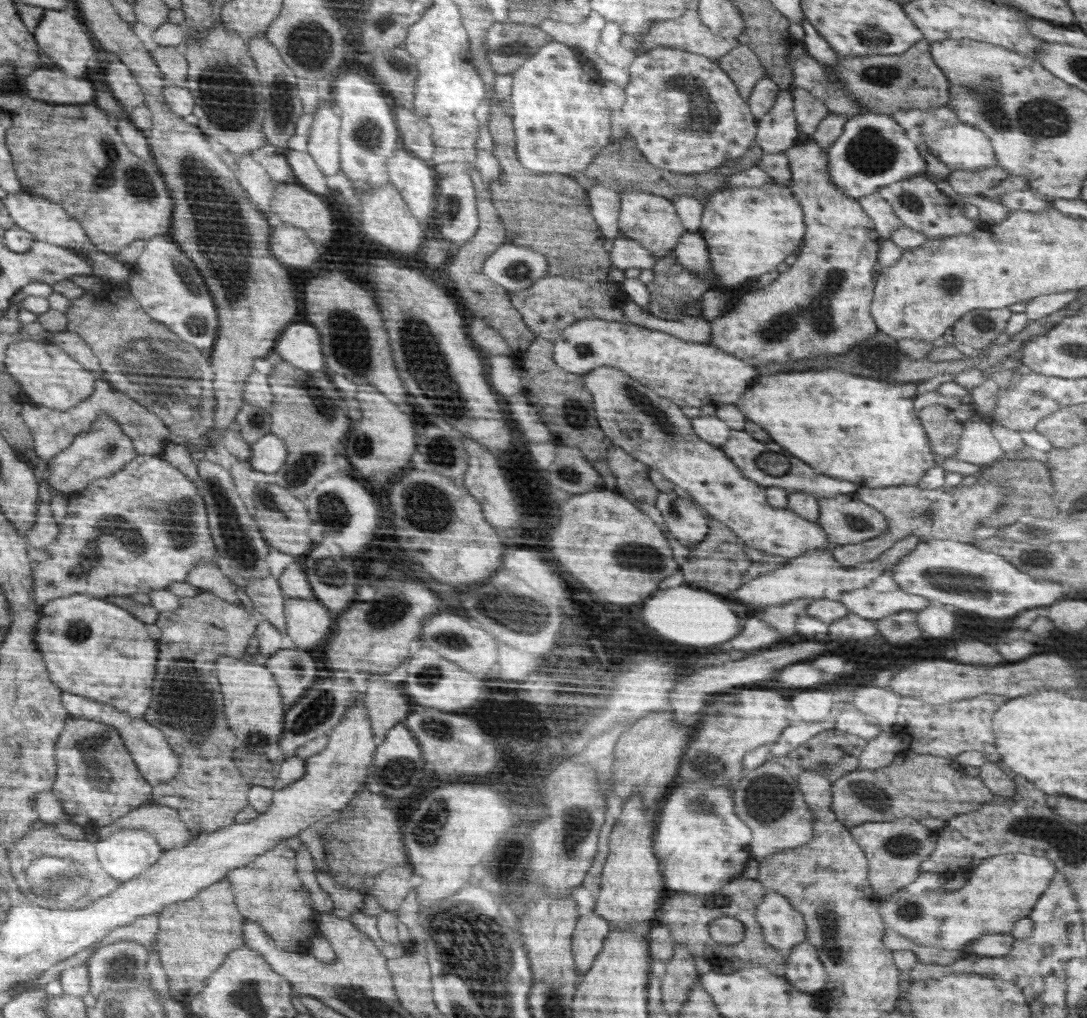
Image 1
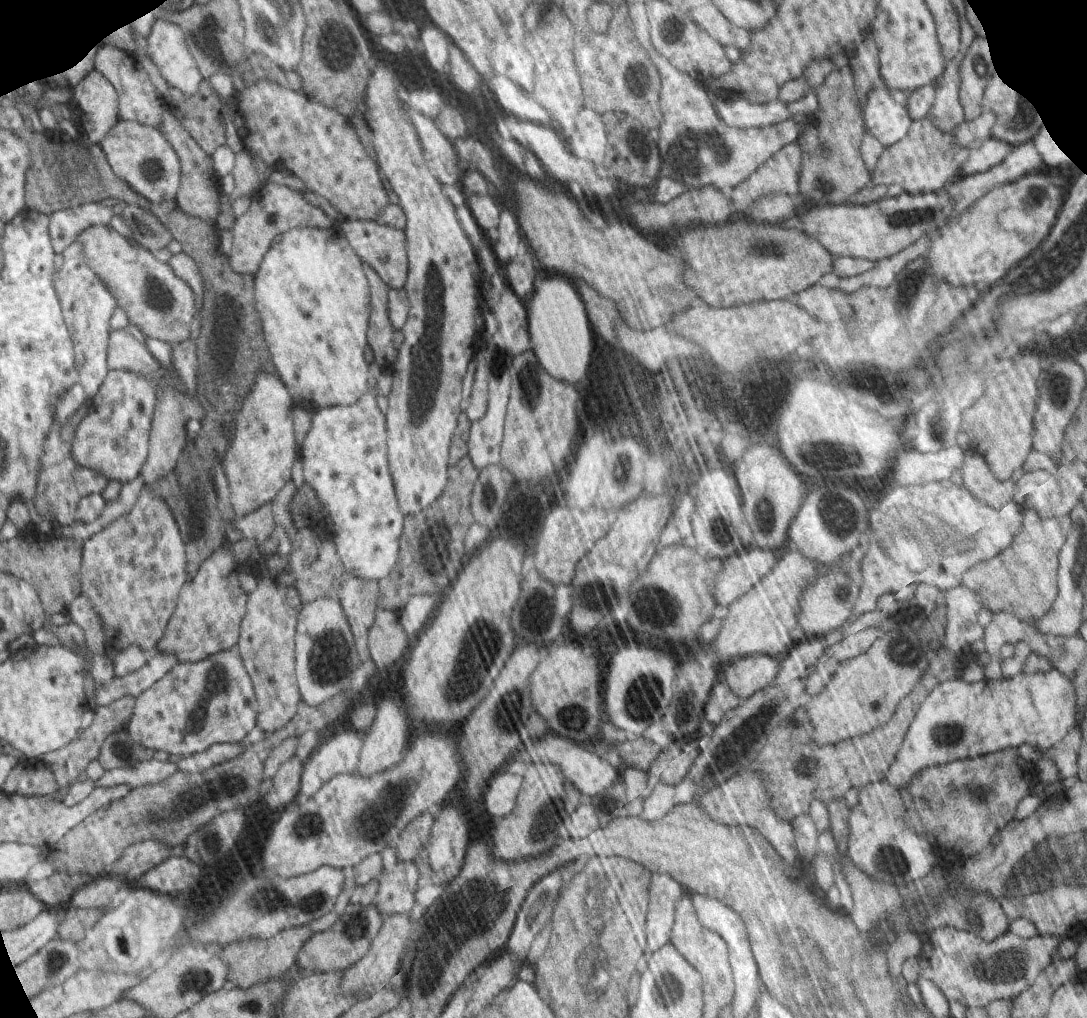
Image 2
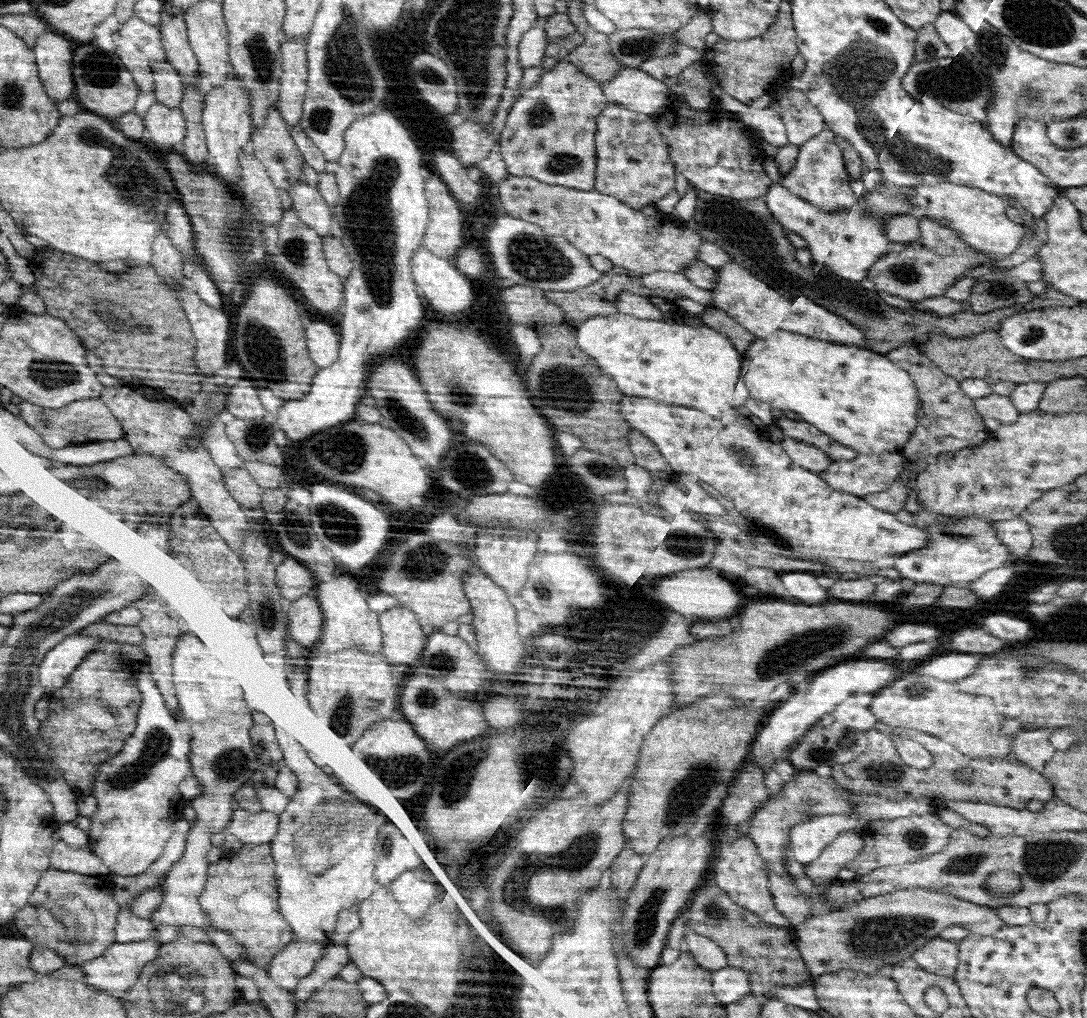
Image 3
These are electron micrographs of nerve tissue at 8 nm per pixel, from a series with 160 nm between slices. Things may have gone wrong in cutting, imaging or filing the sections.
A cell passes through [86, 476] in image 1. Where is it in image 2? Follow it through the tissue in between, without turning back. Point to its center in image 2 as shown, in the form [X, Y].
[712, 912]

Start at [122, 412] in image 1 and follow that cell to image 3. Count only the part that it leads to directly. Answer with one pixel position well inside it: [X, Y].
[86, 421]

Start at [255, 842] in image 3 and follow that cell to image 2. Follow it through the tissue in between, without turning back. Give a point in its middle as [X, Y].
[963, 606]

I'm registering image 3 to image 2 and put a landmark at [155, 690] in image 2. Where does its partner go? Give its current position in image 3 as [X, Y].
[596, 98]

